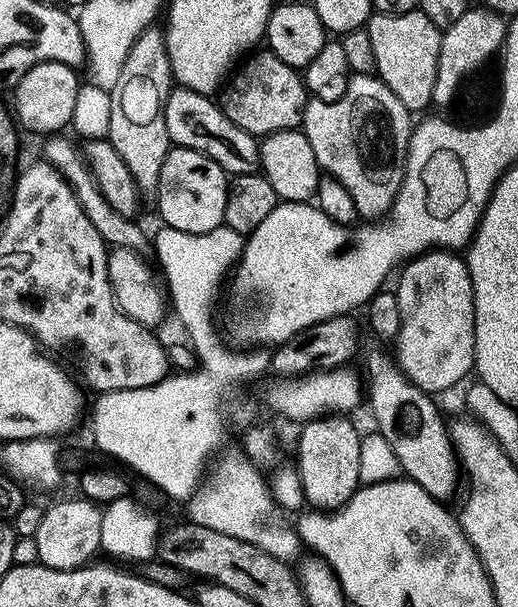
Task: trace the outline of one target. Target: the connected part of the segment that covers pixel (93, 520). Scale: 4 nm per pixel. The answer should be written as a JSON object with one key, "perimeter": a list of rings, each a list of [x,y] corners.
{"perimeter":[[[84,497],[66,499],[49,505],[33,535],[32,544],[38,555],[39,564],[54,570],[81,568],[101,548],[101,526],[103,510],[93,501]]]}

